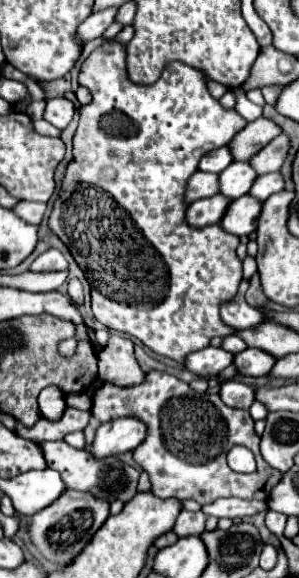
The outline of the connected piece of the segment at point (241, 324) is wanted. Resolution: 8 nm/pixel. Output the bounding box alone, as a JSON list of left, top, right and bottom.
[221,280,265,330]

